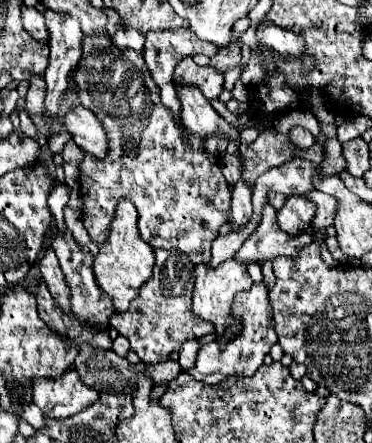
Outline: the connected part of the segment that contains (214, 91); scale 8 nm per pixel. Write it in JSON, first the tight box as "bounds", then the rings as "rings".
{"bounds":[173,57,223,99],"rings":[[[185,57],[177,63],[173,77],[183,77],[185,83],[195,85],[197,89],[201,89],[201,93],[207,99],[219,97],[223,91],[223,73],[219,73],[215,67],[207,65],[207,67],[199,67],[193,63],[191,57]]]}

